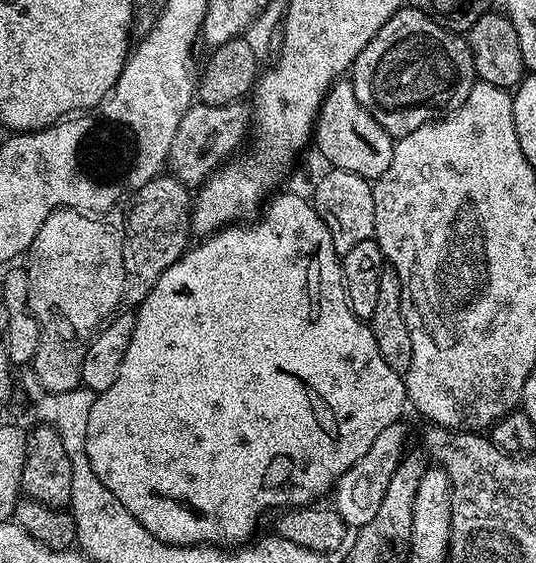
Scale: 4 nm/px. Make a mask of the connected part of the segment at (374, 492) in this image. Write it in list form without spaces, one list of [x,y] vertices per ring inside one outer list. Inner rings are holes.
[[[397,422],[381,429],[381,433],[377,433],[377,441],[373,441],[373,445],[369,445],[369,453],[365,453],[365,457],[361,457],[361,461],[354,463],[334,483],[333,510],[343,518],[348,528],[358,529],[369,521],[373,521],[373,513],[377,513],[377,509],[381,505],[381,497],[385,497],[385,489],[389,489],[389,477],[393,477],[393,469],[397,469],[399,460],[405,454],[403,442],[407,439],[407,431],[403,426],[402,422]]]

